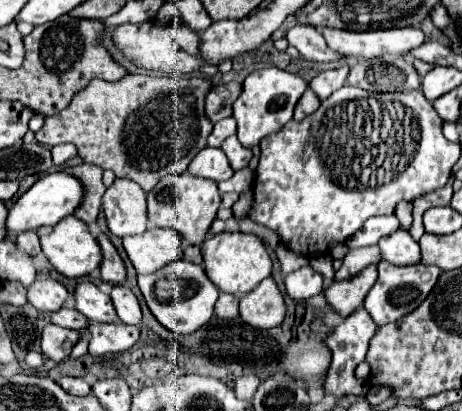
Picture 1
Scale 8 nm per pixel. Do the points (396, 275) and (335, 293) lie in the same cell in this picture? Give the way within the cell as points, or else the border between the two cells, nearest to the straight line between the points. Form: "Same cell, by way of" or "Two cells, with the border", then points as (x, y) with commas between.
Two cells, with the border (363, 307), (364, 300), (366, 299), (368, 292), (372, 289), (372, 286), (374, 286), (376, 280), (378, 279), (377, 264)

